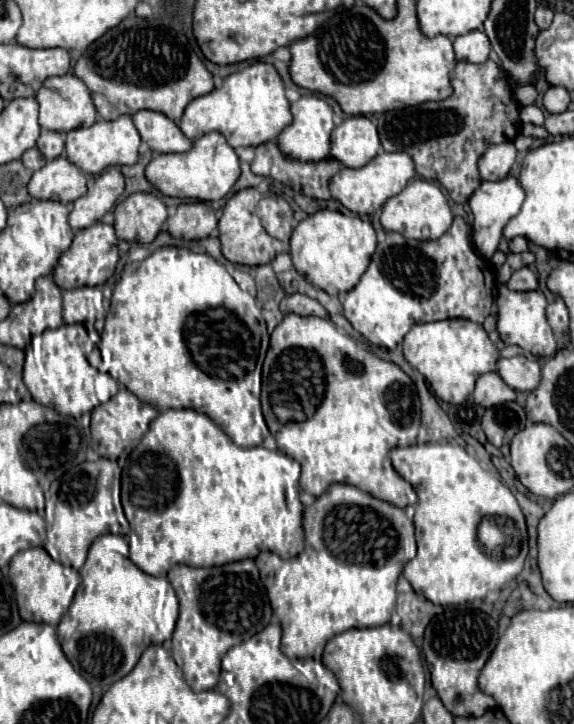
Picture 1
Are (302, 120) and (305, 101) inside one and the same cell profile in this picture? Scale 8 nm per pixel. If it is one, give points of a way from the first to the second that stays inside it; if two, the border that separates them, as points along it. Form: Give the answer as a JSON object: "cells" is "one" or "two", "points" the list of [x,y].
{"cells":"one","points":[[308,111]]}

